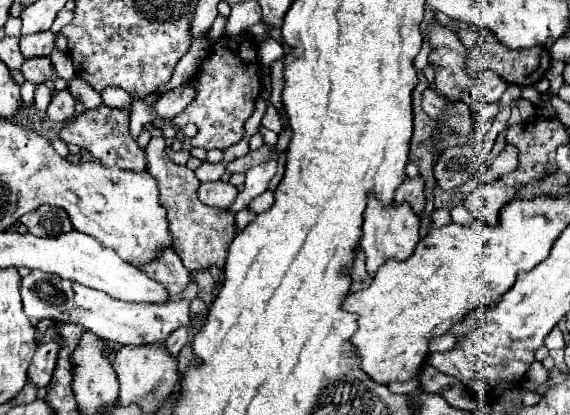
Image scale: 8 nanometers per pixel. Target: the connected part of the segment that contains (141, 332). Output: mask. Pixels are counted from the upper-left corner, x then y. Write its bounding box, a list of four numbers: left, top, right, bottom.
[19,270,191,346]

